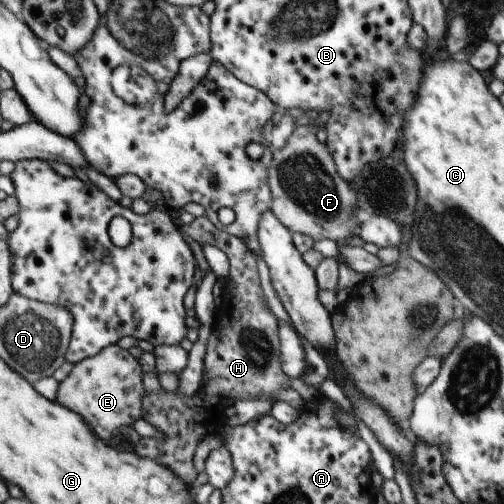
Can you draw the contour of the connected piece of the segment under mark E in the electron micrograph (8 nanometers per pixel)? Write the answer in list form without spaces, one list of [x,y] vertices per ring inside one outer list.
[[[109,345],[93,357],[76,362],[71,372],[60,381],[57,390],[57,402],[75,410],[75,414],[83,414],[91,426],[95,426],[95,434],[99,438],[107,438],[119,426],[132,426],[141,416],[141,396],[145,393],[142,385],[142,367],[134,358],[118,345]]]

